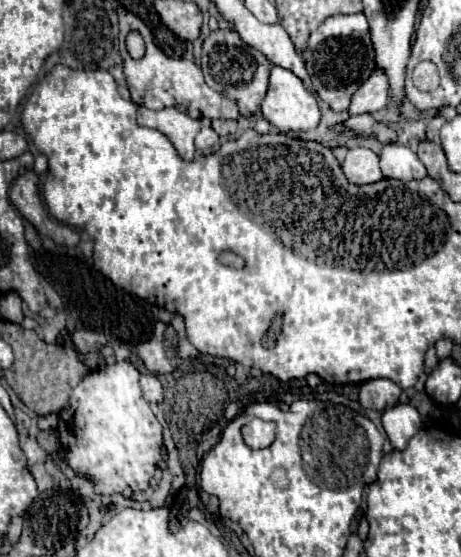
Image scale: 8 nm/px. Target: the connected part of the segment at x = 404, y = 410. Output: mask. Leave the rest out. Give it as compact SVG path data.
M396 404L396 406L384 410L382 426L384 426L392 446L402 450L408 444L408 440L422 428L422 418L414 406Z

